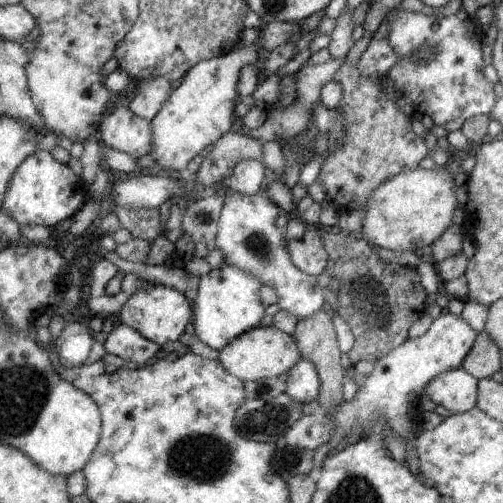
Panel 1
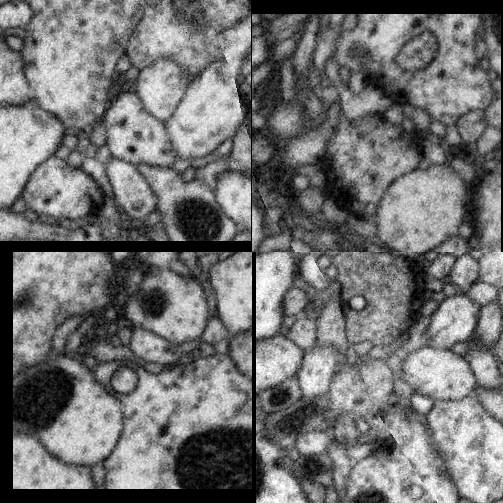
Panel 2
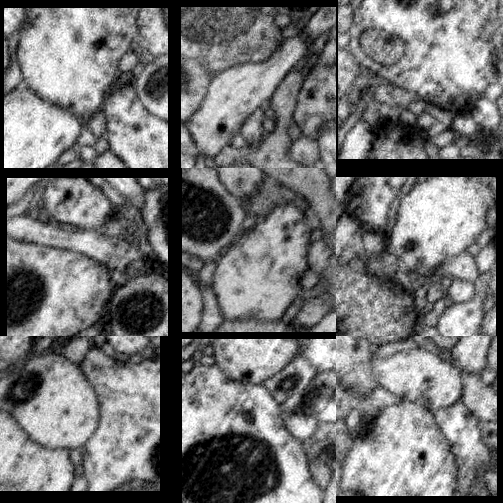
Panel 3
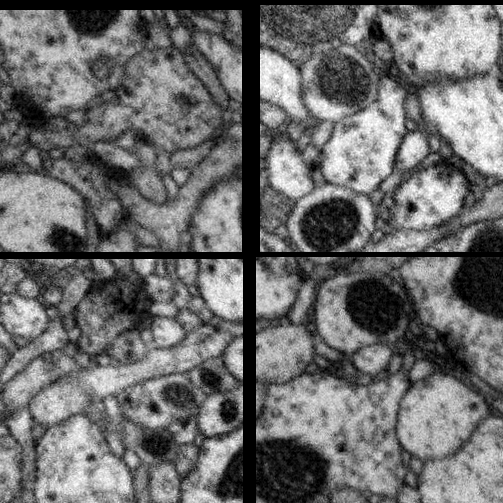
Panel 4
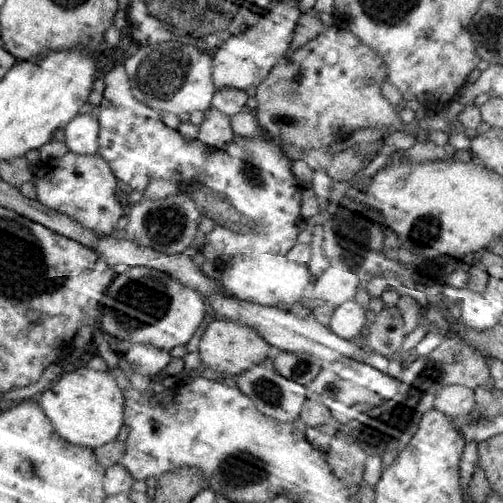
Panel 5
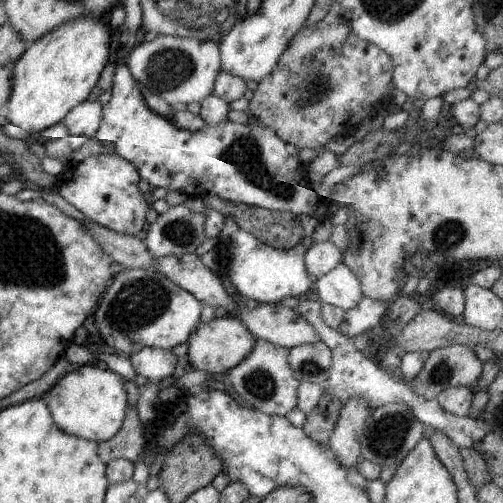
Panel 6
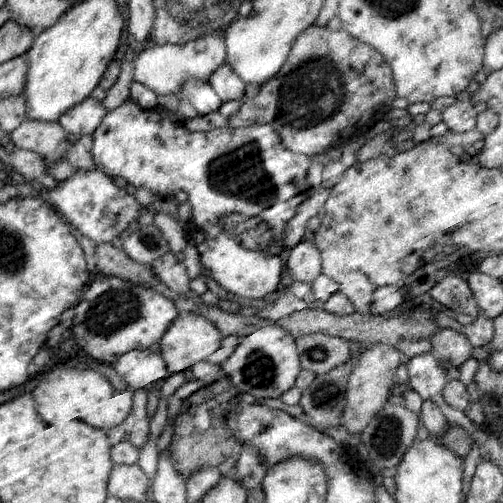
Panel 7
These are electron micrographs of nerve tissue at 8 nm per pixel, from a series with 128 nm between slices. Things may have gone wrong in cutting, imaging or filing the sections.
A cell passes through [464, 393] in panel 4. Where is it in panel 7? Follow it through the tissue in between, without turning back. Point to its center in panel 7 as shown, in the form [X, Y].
[75, 402]

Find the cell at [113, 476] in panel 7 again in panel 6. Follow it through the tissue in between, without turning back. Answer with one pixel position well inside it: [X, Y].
[124, 500]

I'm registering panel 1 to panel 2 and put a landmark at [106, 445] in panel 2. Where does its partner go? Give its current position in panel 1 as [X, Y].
[88, 446]

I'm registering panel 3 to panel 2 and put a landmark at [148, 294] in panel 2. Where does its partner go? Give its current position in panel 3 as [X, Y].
[137, 305]

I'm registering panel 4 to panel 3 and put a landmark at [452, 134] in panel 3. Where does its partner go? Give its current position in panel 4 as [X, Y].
[42, 152]

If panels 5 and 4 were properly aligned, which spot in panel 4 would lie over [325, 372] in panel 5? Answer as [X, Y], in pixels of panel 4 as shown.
[179, 379]

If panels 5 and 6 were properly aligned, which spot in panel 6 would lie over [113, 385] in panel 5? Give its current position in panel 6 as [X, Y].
[112, 387]

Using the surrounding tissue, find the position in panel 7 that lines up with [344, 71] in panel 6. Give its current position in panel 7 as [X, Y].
[343, 79]

